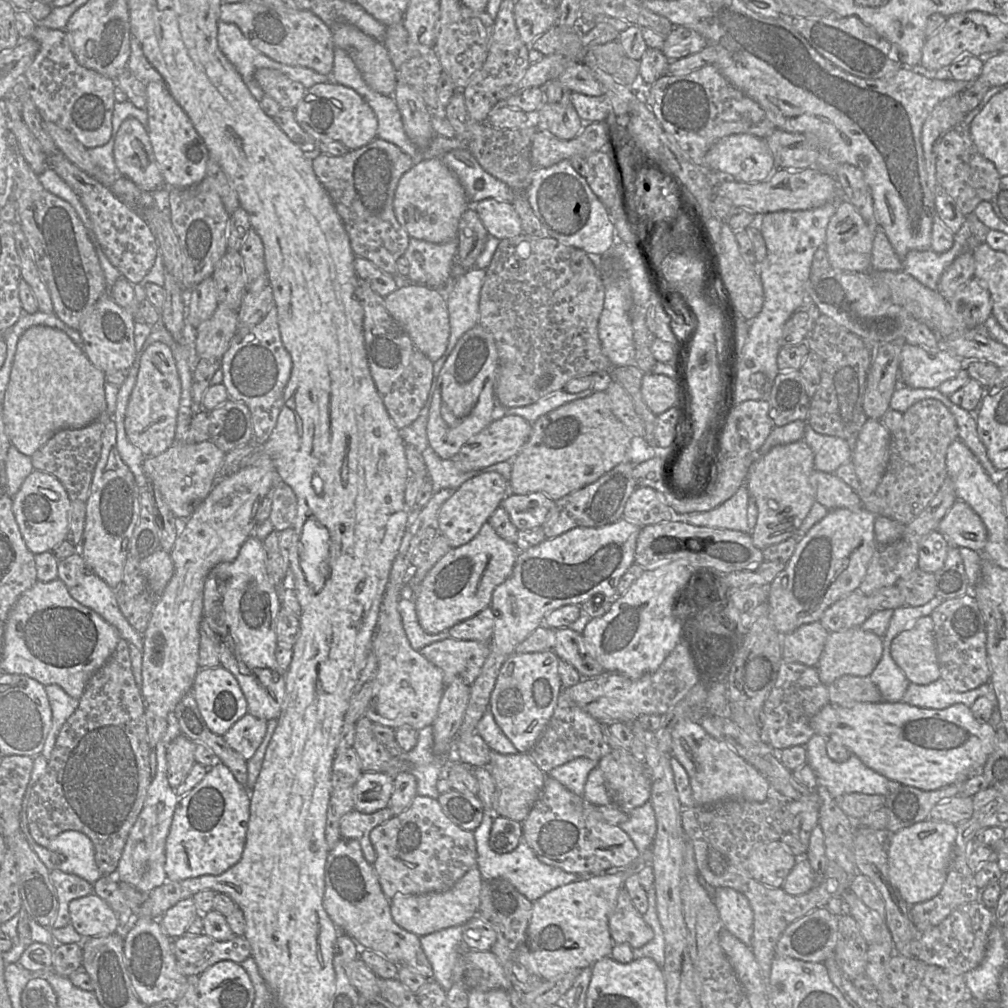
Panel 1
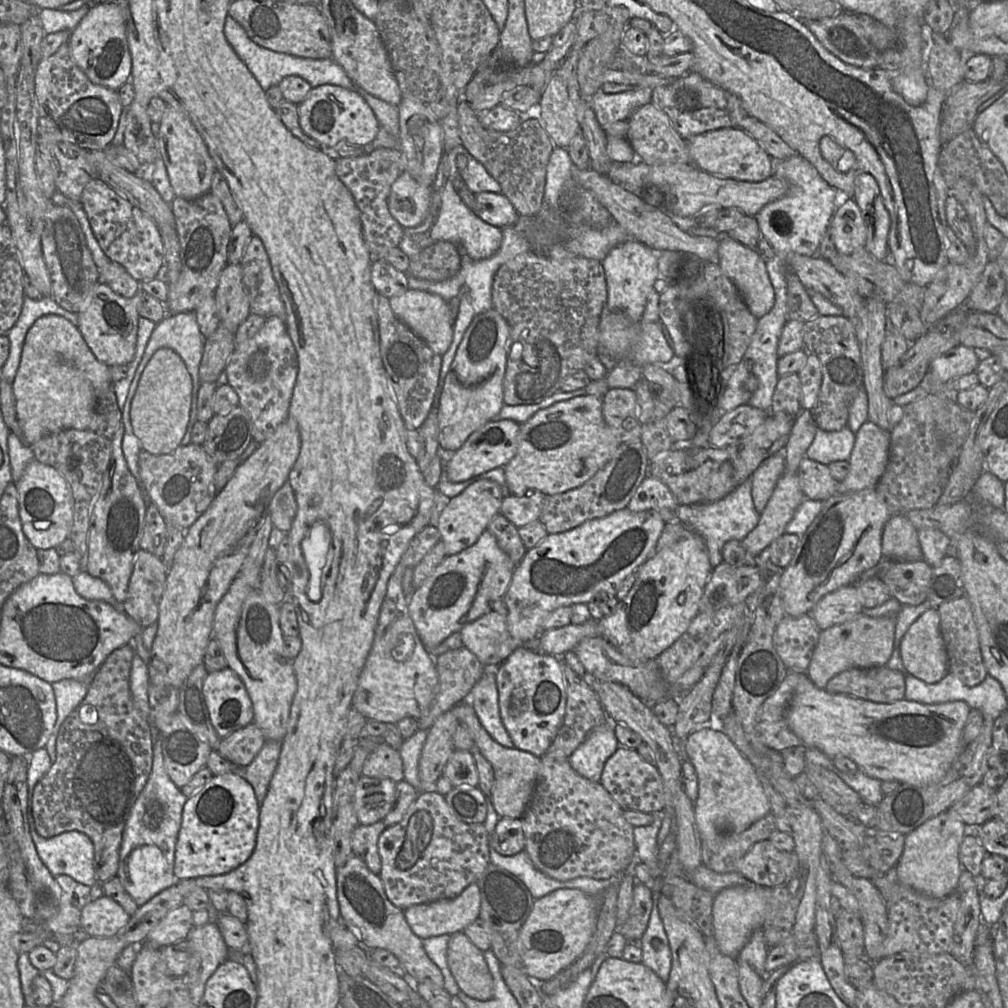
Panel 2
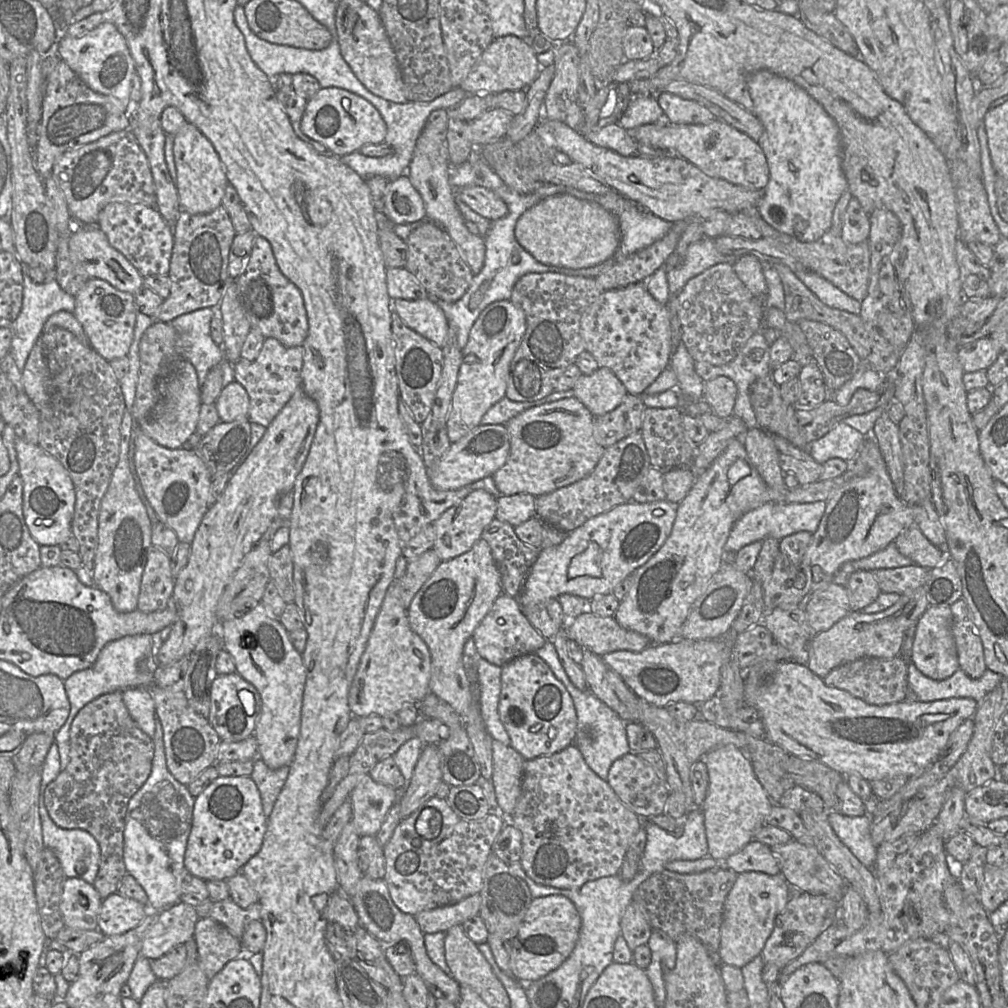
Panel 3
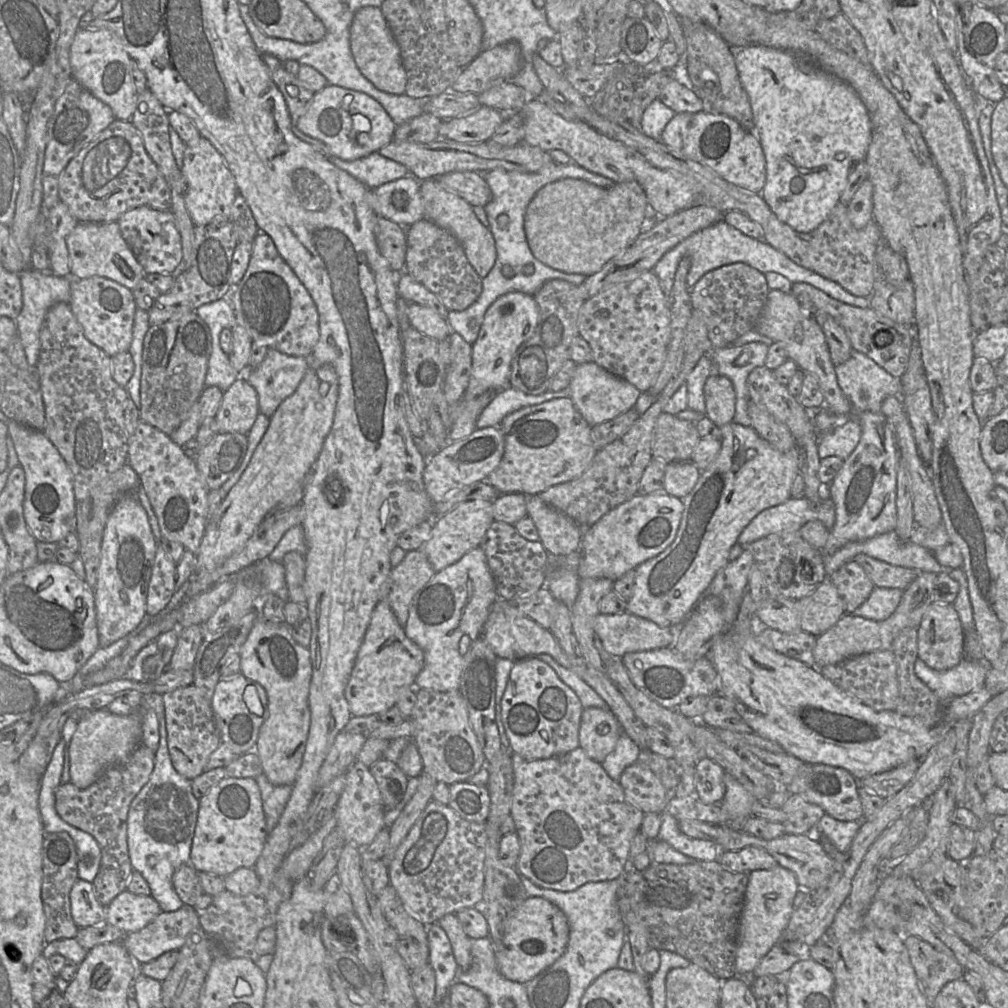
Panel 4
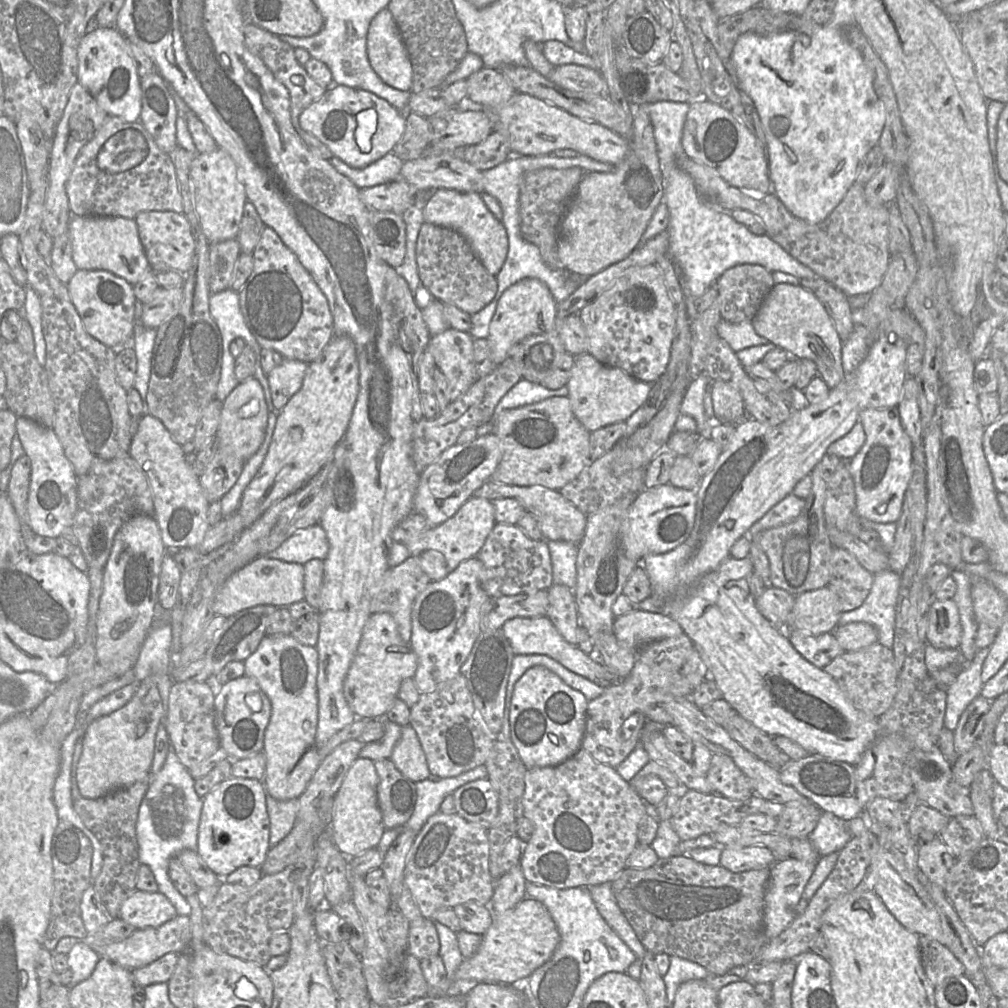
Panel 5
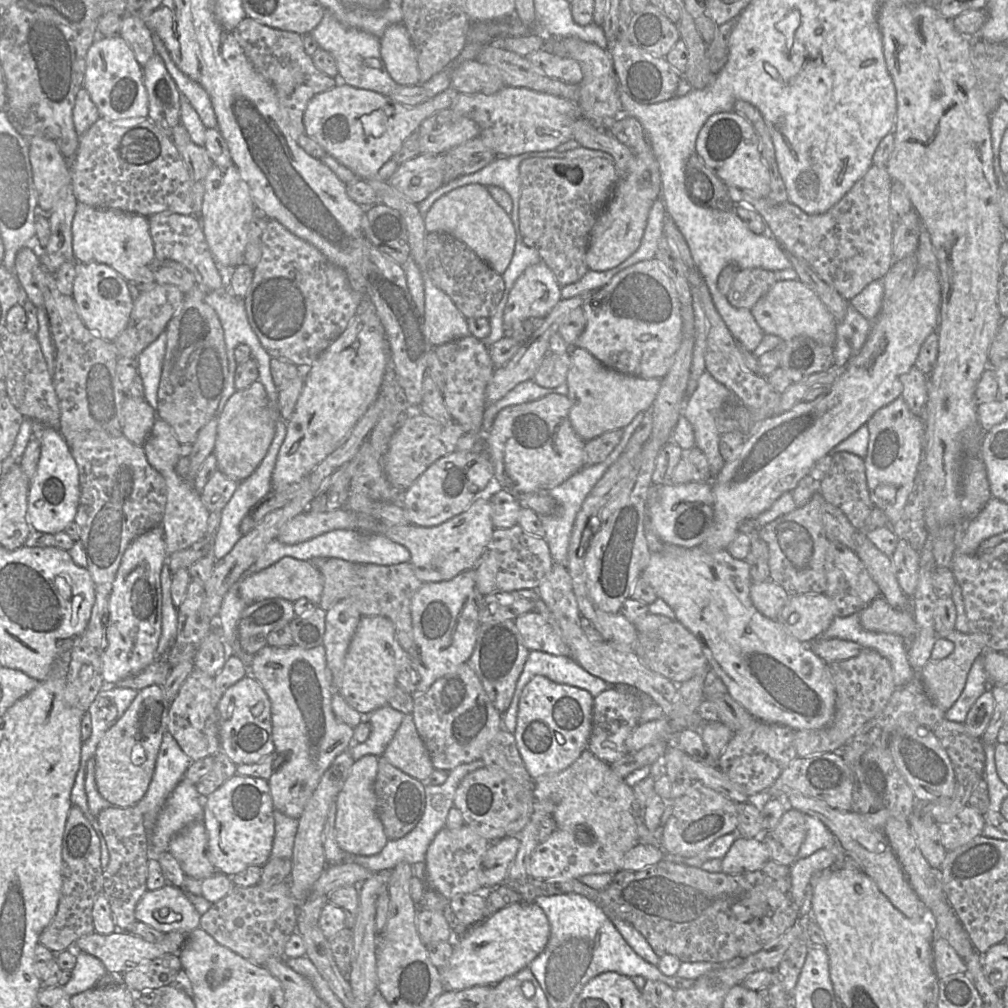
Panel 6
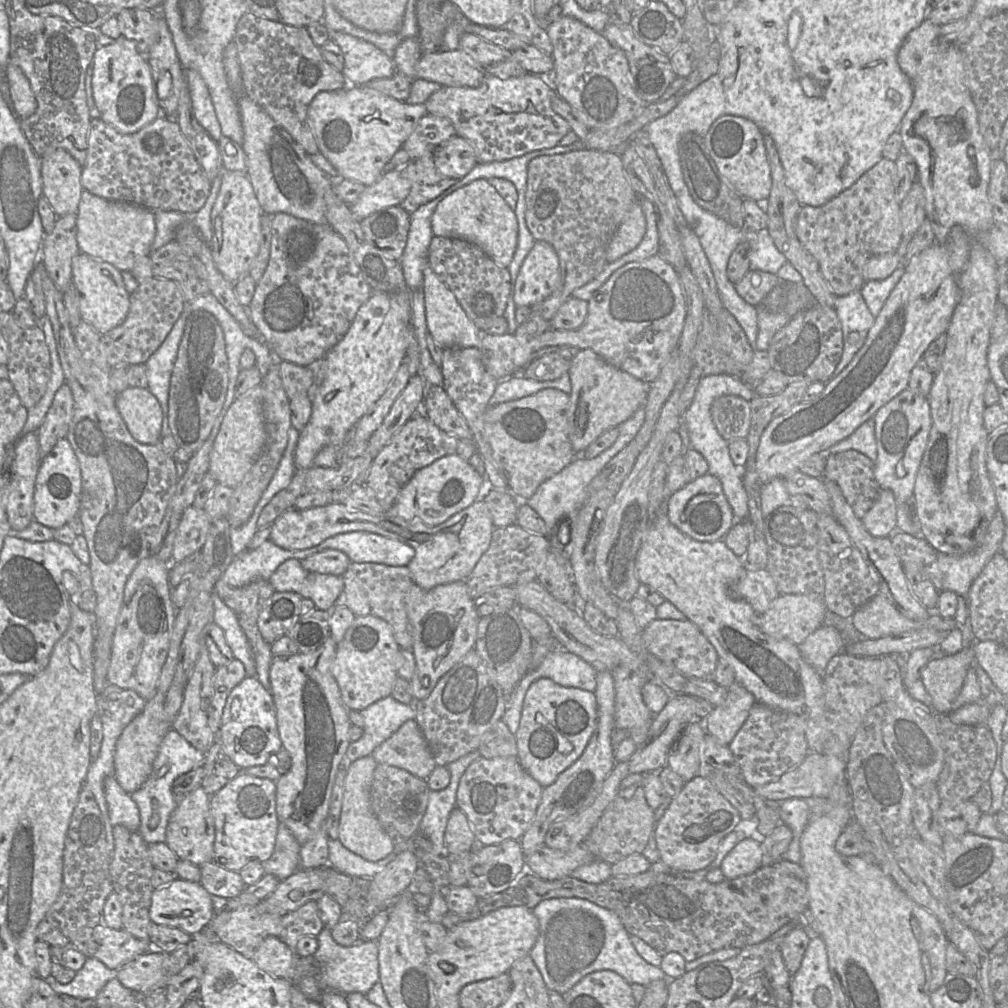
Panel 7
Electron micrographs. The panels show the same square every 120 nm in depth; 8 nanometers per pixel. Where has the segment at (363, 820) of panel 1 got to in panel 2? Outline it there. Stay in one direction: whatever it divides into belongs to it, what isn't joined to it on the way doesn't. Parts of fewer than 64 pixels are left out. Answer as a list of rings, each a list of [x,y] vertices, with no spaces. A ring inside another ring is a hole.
[[[383,820],[371,825],[359,824],[351,837],[353,853],[361,858],[367,867],[377,875],[379,875],[382,866],[378,839],[385,829],[386,825]]]

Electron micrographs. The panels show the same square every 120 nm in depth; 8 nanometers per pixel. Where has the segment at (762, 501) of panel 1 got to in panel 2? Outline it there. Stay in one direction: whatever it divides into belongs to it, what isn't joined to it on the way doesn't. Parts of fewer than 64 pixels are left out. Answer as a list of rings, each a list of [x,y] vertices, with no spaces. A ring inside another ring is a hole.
[[[798,472],[784,473],[777,481],[767,505],[760,513],[757,526],[741,541],[744,549],[756,557],[783,535],[787,524],[804,498]]]

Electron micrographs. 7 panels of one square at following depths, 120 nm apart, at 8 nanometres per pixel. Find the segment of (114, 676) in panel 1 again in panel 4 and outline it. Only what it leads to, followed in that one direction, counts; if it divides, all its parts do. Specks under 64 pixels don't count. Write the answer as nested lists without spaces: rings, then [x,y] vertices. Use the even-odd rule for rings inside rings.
[[[140,743],[124,764],[108,768],[92,785],[80,789],[72,782],[61,783],[55,791],[55,809],[68,824],[91,834],[99,844],[101,863],[93,881],[97,900],[105,908],[126,890],[133,873],[127,842],[130,804],[149,781],[155,765],[155,752]]]

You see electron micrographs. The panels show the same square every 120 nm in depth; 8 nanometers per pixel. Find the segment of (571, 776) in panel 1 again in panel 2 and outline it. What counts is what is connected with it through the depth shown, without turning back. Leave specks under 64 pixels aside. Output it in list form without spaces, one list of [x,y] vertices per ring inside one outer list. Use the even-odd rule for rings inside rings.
[[[607,719],[592,730],[585,741],[571,754],[568,762],[581,776],[599,782],[605,762],[619,746],[614,724]]]

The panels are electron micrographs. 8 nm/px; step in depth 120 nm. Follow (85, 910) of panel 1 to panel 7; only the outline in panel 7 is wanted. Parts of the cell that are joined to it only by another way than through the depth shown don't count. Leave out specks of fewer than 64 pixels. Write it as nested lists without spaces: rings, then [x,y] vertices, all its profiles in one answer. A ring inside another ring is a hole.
[[[175,878],[169,884],[153,891],[149,916],[153,923],[179,928],[190,935],[206,929],[214,917],[212,895],[200,882]]]

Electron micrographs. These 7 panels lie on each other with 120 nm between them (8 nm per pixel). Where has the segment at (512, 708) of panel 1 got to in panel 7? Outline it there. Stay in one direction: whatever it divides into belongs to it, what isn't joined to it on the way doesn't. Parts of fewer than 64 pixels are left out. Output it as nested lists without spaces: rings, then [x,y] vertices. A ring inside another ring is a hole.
[[[540,678],[528,688],[517,731],[514,733],[521,766],[542,786],[552,784],[585,750],[597,723],[594,692],[561,686]]]

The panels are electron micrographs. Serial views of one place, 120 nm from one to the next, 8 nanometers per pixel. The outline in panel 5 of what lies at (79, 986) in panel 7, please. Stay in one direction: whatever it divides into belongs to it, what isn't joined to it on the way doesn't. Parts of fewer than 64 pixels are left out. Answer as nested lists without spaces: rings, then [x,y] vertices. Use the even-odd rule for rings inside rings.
[[[83,940],[72,947],[67,954],[68,969],[72,971],[72,980],[67,985],[69,990],[90,977],[100,958],[95,949]]]

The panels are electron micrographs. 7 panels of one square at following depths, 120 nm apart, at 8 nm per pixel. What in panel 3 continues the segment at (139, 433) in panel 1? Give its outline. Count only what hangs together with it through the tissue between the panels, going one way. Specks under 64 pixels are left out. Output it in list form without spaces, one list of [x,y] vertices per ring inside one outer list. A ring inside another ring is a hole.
[[[181,358],[162,383],[161,399],[154,413],[146,421],[136,423],[140,423],[139,428],[160,446],[168,449],[182,448],[197,430],[201,404],[201,386],[196,369],[189,361]]]

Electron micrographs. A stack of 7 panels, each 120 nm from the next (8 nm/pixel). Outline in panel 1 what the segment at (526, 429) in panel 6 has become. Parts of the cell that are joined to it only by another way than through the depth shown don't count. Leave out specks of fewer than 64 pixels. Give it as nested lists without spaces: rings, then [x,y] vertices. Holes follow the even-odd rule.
[[[594,392],[589,397],[562,405],[532,423],[532,432],[528,441],[511,461],[509,492],[517,495],[543,492],[553,501],[559,500],[594,483],[617,465],[628,461],[628,449],[632,438],[625,426],[613,414],[606,392]]]

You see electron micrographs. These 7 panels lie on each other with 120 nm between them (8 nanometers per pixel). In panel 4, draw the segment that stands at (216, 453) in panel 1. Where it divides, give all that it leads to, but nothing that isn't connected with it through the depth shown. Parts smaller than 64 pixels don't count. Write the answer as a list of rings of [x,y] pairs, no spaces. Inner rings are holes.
[[[140,421],[129,438],[127,464],[139,477],[140,486],[147,494],[156,514],[162,536],[182,544],[196,555],[208,522],[209,492],[196,462],[187,457],[183,448],[174,443],[167,434]]]

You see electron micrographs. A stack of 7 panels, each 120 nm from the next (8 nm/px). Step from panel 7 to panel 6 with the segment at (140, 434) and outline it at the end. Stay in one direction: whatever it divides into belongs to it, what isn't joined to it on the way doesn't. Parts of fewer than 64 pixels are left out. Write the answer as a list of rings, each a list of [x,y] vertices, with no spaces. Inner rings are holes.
[[[126,394],[121,410],[122,434],[134,445],[143,446],[156,419],[155,410],[145,399]]]

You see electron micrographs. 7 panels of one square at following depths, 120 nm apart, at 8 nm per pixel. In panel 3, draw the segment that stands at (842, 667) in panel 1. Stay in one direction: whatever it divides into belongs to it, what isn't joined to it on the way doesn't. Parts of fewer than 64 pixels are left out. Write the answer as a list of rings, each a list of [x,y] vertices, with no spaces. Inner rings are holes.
[[[925,586],[900,596],[899,601],[888,609],[865,614],[851,611],[830,629],[814,636],[810,643],[808,668],[821,678],[825,678],[834,668],[860,658],[891,659],[901,654],[901,646],[907,630],[916,625],[929,607]]]

